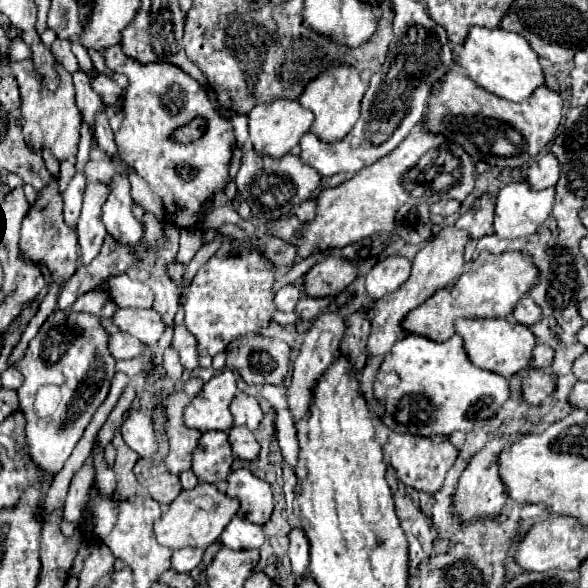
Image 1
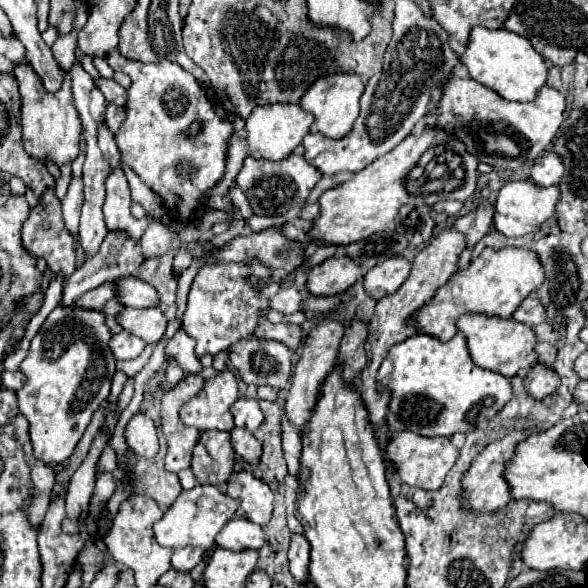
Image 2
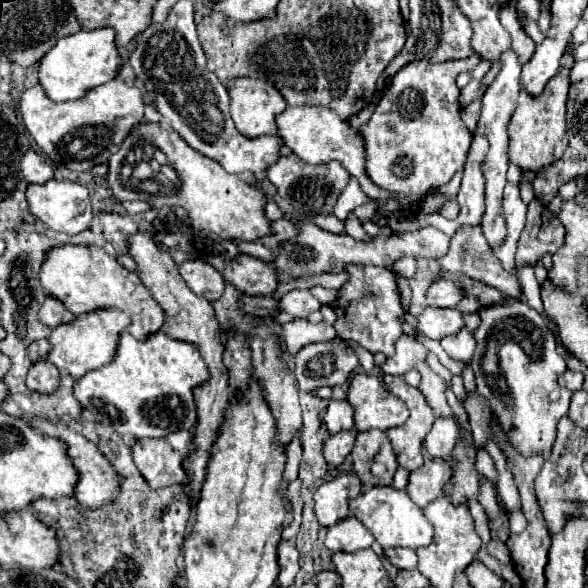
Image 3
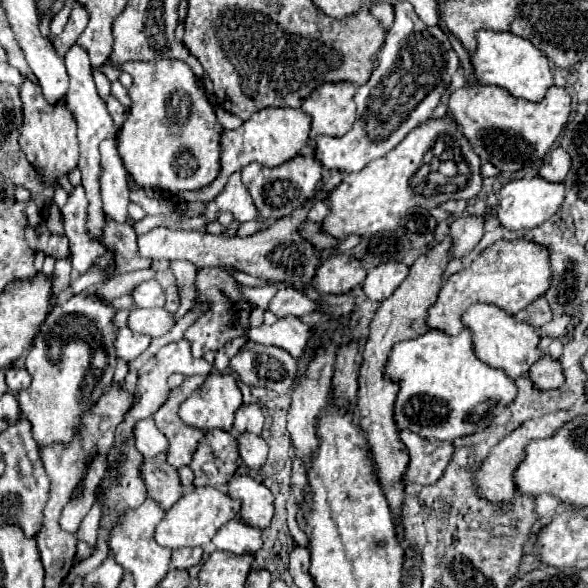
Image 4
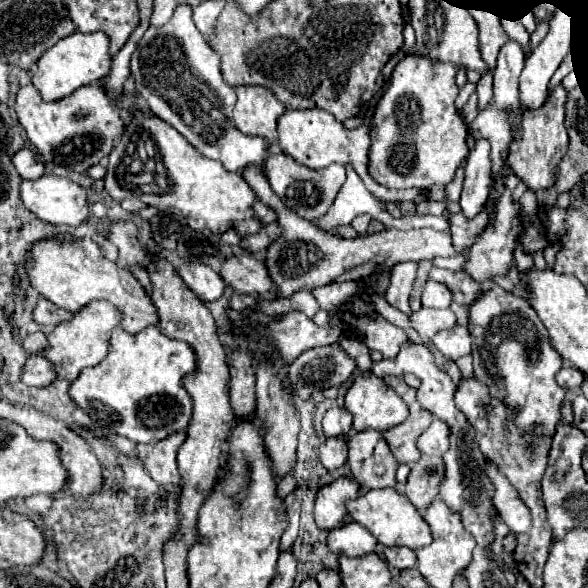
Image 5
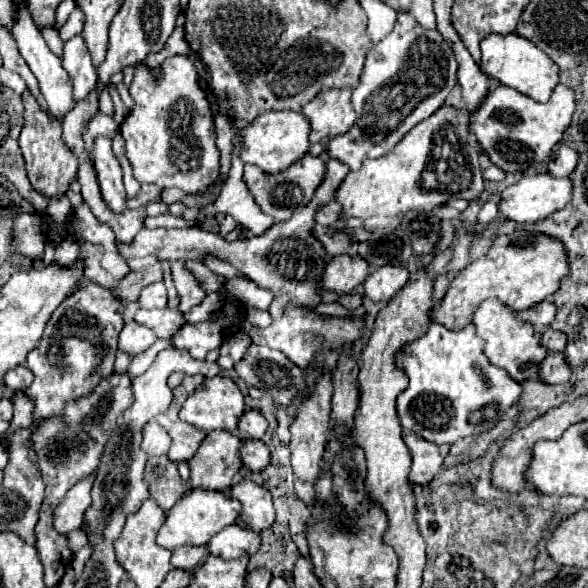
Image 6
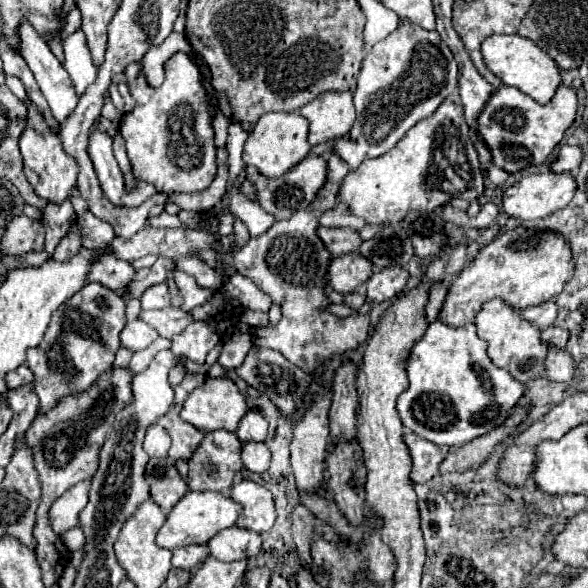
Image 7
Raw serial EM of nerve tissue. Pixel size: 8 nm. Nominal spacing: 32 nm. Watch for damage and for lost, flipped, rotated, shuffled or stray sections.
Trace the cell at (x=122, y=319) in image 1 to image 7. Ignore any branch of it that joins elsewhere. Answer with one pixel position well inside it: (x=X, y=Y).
(x=169, y=322)

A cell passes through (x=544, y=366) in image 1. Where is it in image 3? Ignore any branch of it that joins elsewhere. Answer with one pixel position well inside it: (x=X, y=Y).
(x=38, y=351)

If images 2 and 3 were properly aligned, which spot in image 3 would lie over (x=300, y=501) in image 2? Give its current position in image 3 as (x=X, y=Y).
(x=287, y=501)

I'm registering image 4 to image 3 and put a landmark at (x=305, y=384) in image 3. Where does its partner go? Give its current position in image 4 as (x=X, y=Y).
(x=282, y=384)

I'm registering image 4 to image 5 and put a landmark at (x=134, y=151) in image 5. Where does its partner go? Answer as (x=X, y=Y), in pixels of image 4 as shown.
(x=453, y=151)

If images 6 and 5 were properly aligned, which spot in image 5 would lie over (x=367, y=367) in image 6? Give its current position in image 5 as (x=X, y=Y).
(x=220, y=367)

